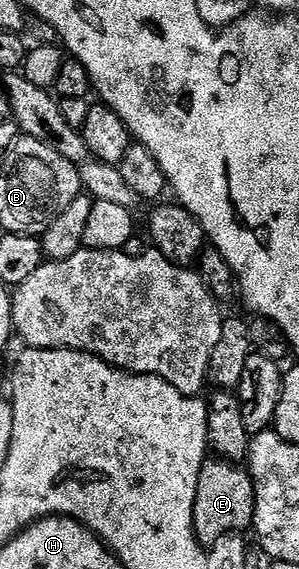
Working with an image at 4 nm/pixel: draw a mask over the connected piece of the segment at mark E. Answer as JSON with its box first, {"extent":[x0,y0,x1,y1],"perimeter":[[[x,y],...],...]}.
{"extent":[194,457,254,549],"perimeter":[[[217,457],[207,458],[198,474],[196,505],[194,506],[194,536],[203,548],[209,549],[220,537],[242,533],[254,525],[254,481],[249,470]]]}

